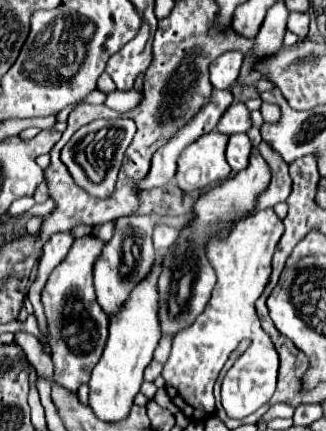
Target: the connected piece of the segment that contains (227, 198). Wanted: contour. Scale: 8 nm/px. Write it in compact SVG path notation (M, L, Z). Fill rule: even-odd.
M252 127L248 131L248 137L252 141L252 155L250 155L250 165L240 171L234 179L224 181L222 185L206 191L194 205L194 221L180 231L180 239L178 243L164 253L162 257L162 275L158 281L158 291L160 291L160 325L162 325L162 333L178 333L184 327L190 327L190 323L196 321L196 317L204 311L206 303L210 301L210 293L214 289L216 283L216 275L214 269L210 267L210 263L206 261L206 253L204 253L204 245L210 237L214 235L222 235L222 231L226 231L226 227L230 227L232 221L240 219L244 213L248 213L254 203L258 193L262 193L268 183L270 183L270 169L266 165L266 161L262 159L260 151L256 149L262 141L260 129Z

